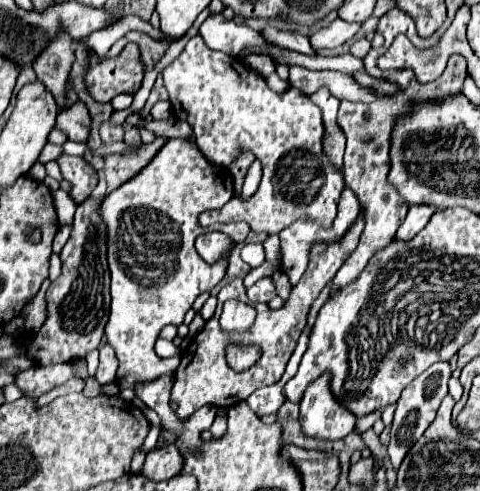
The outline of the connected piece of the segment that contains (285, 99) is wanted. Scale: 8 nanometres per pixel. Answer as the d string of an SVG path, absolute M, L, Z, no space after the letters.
M191 36L183 52L163 70L163 84L169 92L173 114L179 120L189 122L197 138L195 144L209 162L231 164L241 150L251 150L263 164L263 180L257 192L249 200L235 196L223 208L203 212L199 216L201 226L211 226L215 222L247 222L255 232L277 234L287 226L287 222L295 222L299 218L313 218L317 222L335 218L345 180L341 170L333 168L331 160L321 150L321 136L325 136L321 110L303 92L297 92L297 88L289 88L281 94L269 90L263 77L249 72L237 58L207 48L201 36Z

